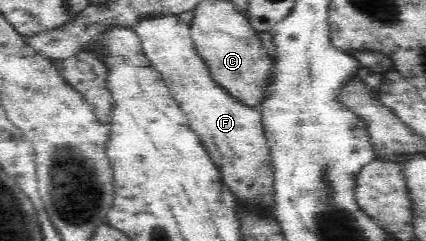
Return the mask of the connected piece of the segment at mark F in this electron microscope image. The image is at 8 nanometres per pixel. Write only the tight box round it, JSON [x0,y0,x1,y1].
[134,16,277,223]

